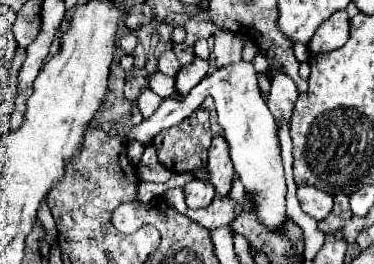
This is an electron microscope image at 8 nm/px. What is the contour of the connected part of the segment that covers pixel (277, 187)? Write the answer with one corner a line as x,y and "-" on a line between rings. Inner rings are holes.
240,60
237,64
215,70
211,76
201,80
197,84
197,88
193,88
185,98
165,98
153,116
145,118
137,126
127,128
125,142
137,140
137,142
149,144
159,134
159,130
171,128
171,126
179,124
181,120
185,120
187,116
191,116
201,106
205,96
213,96
213,100
215,100
217,122
223,128
223,138
229,144
229,156
231,156
235,174
239,176
241,184
245,186
245,198
251,202
257,222
261,222
263,228
269,232
279,232
287,220
285,170
283,170
283,162
281,162
277,124
259,92
253,64

